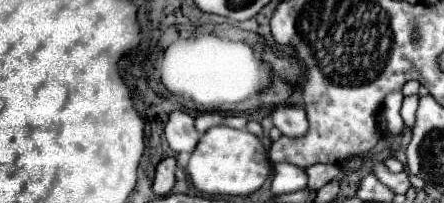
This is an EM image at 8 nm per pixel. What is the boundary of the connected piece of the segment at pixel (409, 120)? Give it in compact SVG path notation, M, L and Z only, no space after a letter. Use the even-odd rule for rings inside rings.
M405 96L403 106L401 106L401 116L403 122L411 128L415 122L415 110L417 110L417 96Z

